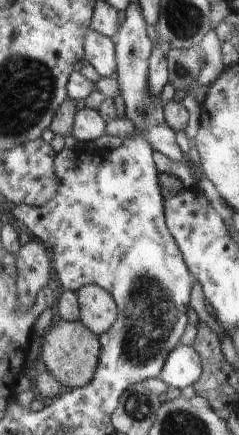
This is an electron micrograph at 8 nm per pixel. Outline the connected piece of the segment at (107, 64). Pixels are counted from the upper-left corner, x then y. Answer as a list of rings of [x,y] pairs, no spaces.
[[[87,30],[86,40],[84,41],[84,50],[87,50],[87,53],[85,54],[85,64],[92,65],[101,77],[109,77],[118,68],[115,57],[114,39],[108,38],[95,30]]]

